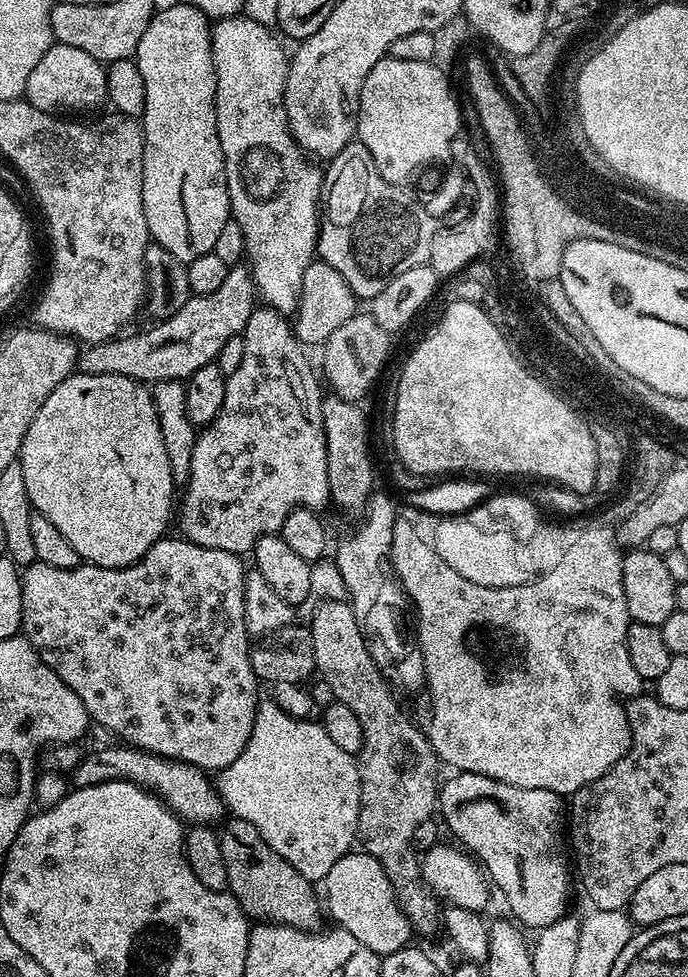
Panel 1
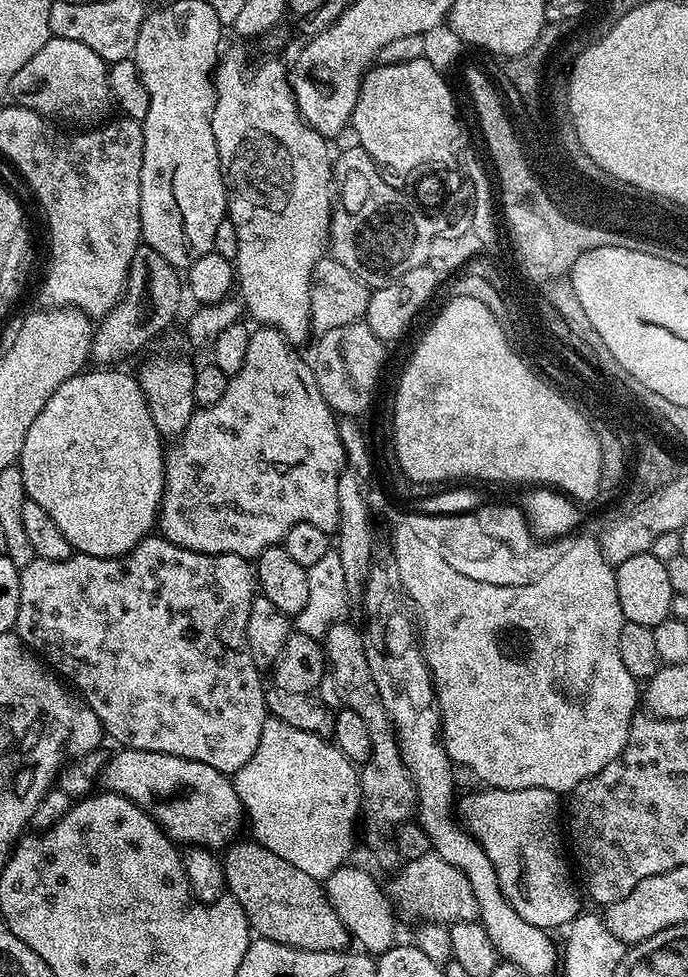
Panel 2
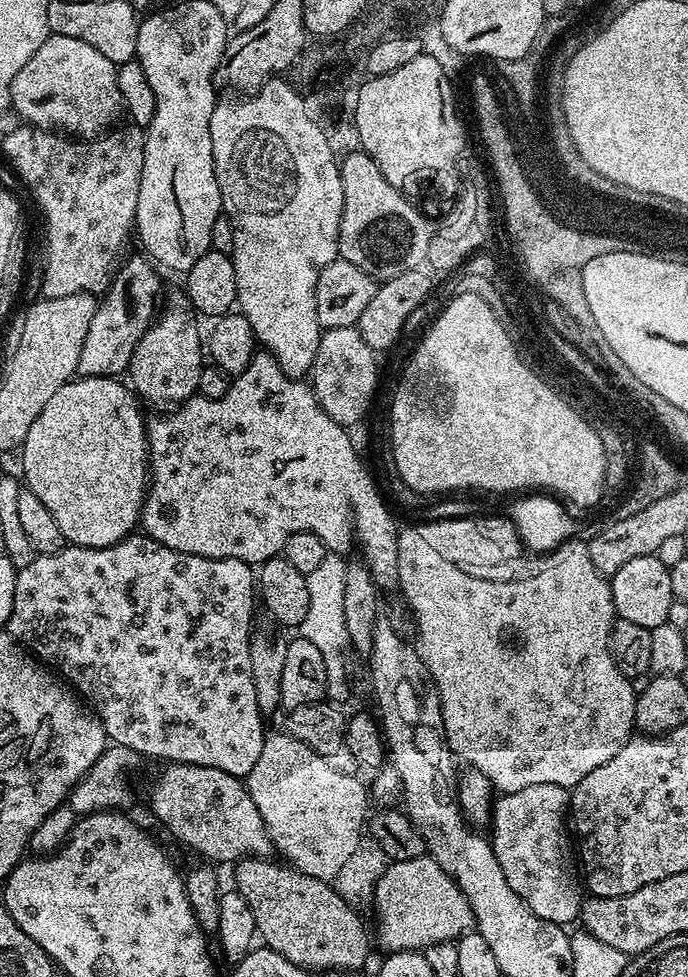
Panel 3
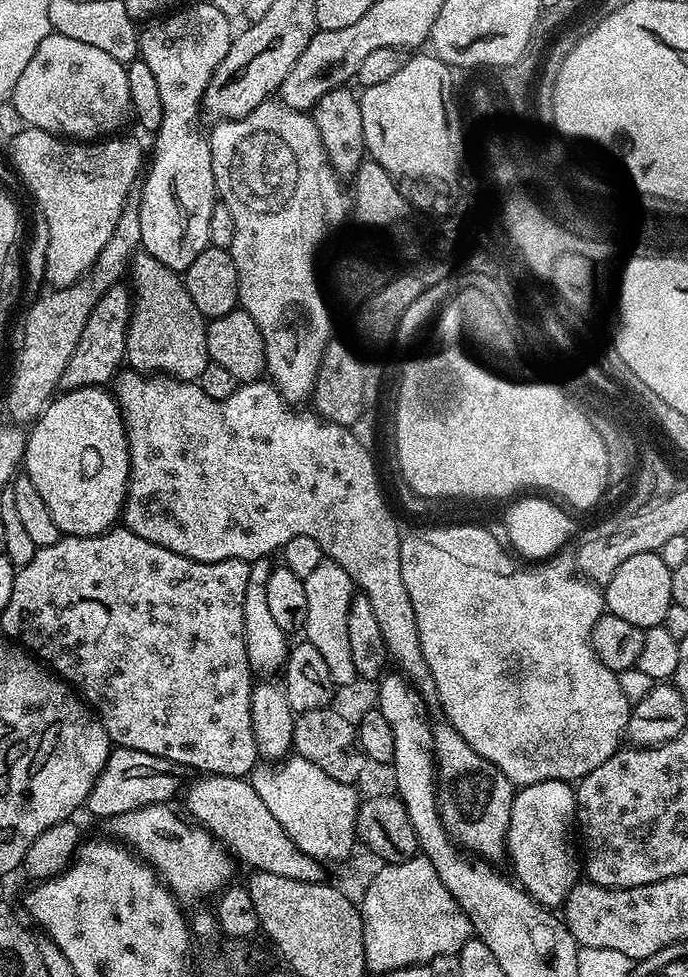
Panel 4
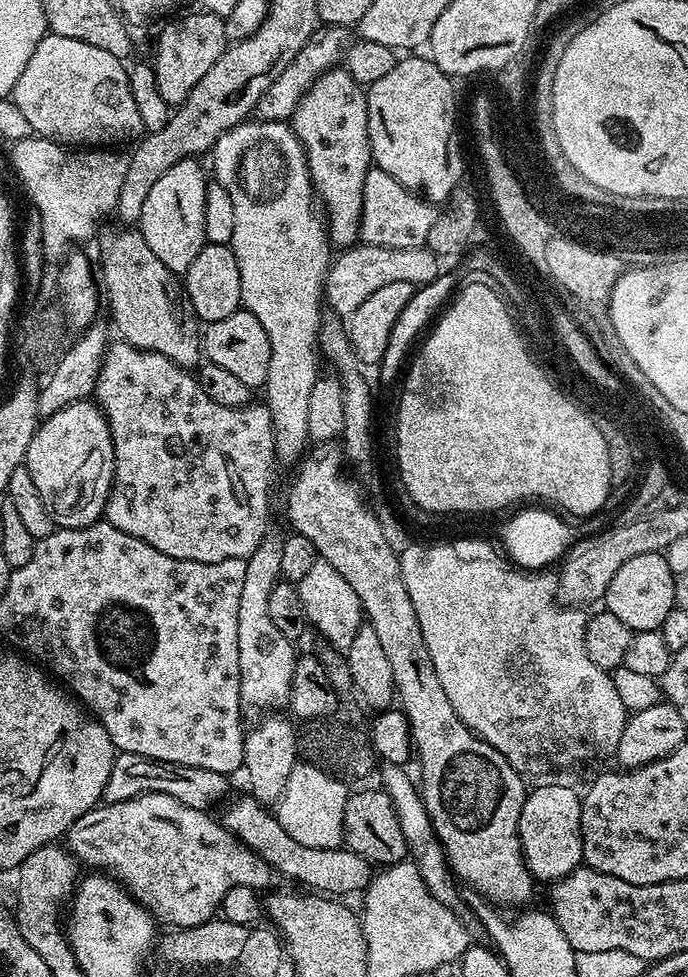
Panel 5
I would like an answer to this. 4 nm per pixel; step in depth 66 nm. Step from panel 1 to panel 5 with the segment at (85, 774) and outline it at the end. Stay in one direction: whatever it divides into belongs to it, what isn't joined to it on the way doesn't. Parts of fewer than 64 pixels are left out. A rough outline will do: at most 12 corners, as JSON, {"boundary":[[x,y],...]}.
{"boundary":[[250,794],[222,823],[305,889],[361,893],[372,866],[339,848],[296,842]]}

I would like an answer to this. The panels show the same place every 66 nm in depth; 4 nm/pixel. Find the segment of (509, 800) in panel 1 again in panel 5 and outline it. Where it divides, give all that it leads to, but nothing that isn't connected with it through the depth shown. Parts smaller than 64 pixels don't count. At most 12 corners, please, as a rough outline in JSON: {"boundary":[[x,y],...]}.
{"boundary":[[579,791],[525,795],[520,850],[528,873],[555,882],[581,867]]}

